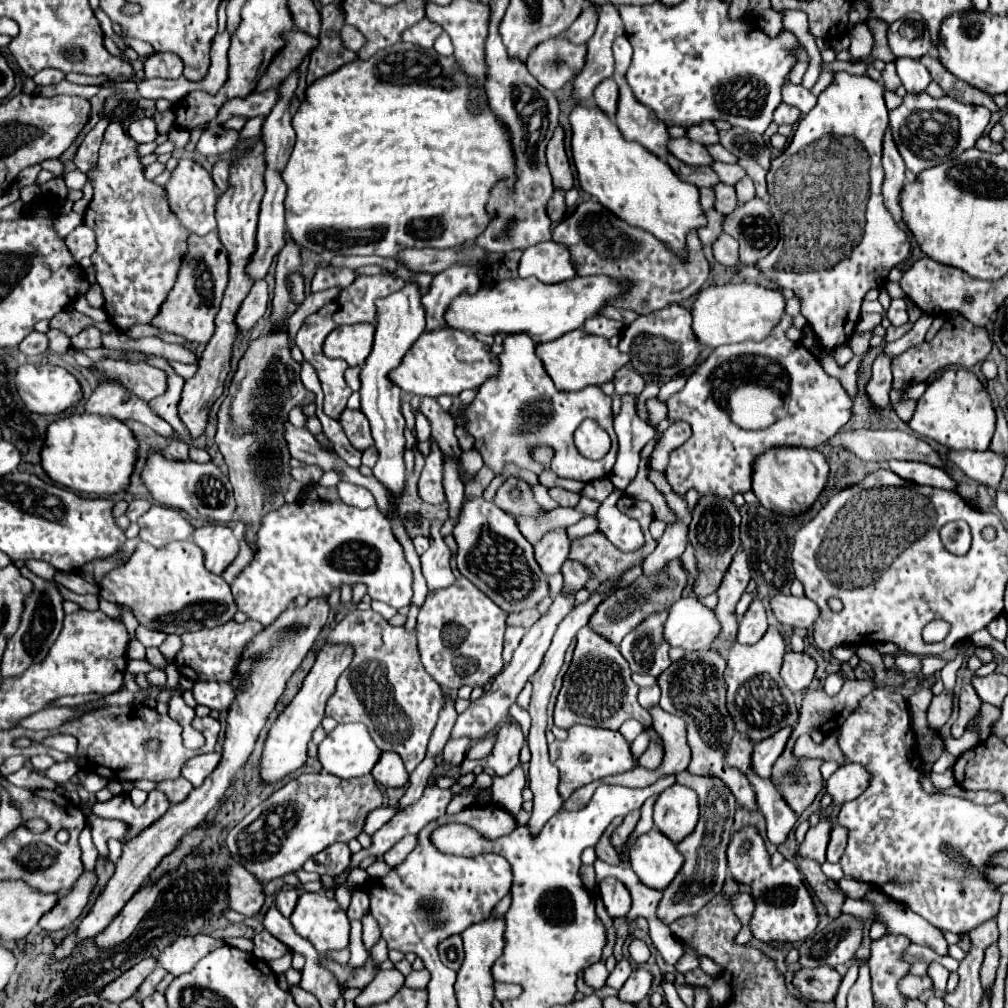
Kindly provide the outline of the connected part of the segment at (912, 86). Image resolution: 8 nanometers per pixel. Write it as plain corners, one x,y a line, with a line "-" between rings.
897,58
895,64
897,64
897,74
909,94
921,94
927,90
933,78
929,76
929,70
919,60

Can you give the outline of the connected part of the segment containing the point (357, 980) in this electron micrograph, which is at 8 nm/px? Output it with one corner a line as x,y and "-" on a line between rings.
321,956
321,964
329,972
333,972
333,976
337,978
341,988
359,988
359,990
363,990
375,978
375,974
379,972
379,968
375,966
371,956
367,958
365,966
361,966
361,968
351,968
349,964
337,964
335,960
329,960
325,956

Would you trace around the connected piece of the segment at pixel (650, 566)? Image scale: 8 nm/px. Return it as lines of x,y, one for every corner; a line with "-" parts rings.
649,470
649,480
655,484
655,488
665,496
669,510
675,514
675,520
667,524
663,536
657,540
657,548
653,554
649,554
643,562
645,574
657,574
669,560
679,558
687,548
687,530
689,530
689,508
687,500
683,496
677,496
673,488
669,488
669,482
665,480
663,472

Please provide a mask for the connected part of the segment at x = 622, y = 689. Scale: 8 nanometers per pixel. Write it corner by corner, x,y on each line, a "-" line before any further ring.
581,628
577,632
577,648
571,666
563,678
563,688
555,704
555,726
569,730
575,724
619,728
625,720
635,718
645,728
651,728
651,716
637,702
639,686
631,680
631,670
627,660
621,656
619,648
597,636
591,628

